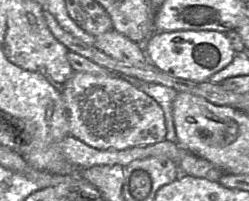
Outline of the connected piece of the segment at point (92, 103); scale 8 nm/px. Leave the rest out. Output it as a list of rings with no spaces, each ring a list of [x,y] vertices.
[[[74,72],[61,91],[68,114],[69,135],[99,150],[125,150],[148,146],[165,140],[167,128],[164,112],[158,102],[120,75],[94,75]]]

